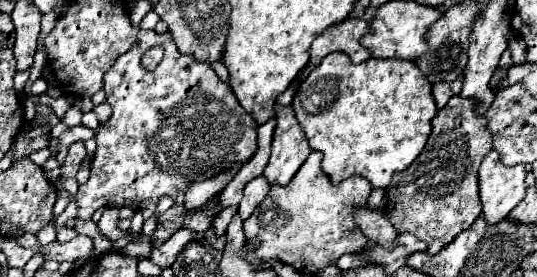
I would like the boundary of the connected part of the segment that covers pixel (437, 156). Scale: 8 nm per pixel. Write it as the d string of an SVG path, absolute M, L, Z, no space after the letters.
M453 96L447 102L447 106L443 106L433 116L431 126L433 126L431 136L423 152L417 156L417 160L407 170L393 174L391 186L387 188L387 216L391 218L391 224L397 228L397 232L415 234L419 240L427 242L429 254L437 254L443 246L447 246L455 238L455 234L467 230L475 222L475 218L481 216L477 170L481 160L493 148L493 144L491 144L491 132L487 128L487 118L477 112L477 104L471 102L471 98Z

